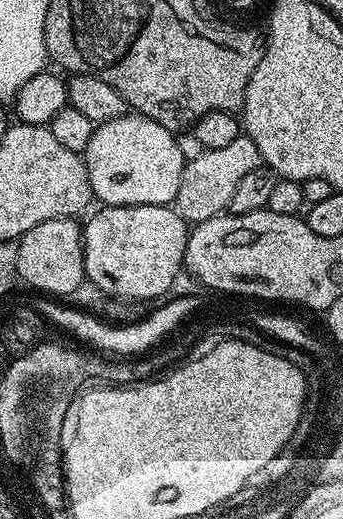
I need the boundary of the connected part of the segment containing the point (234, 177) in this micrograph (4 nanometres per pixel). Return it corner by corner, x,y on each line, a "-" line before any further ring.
239,133
236,141
220,149
202,149
185,160
180,189
176,193
173,206
187,224
203,223
212,217
223,214
229,208
236,185
240,184
248,173
260,166
258,149
249,135

